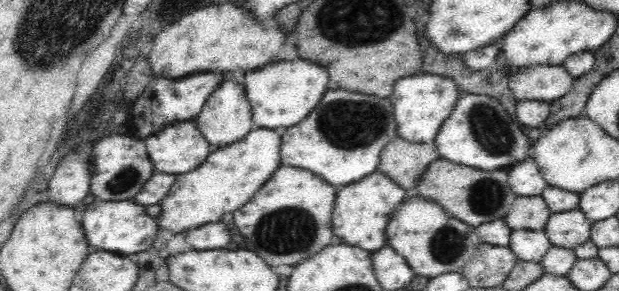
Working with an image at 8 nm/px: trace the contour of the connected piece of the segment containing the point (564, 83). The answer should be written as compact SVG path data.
M532 66L516 70L508 78L510 91L517 101L552 101L565 96L575 79L560 66Z

